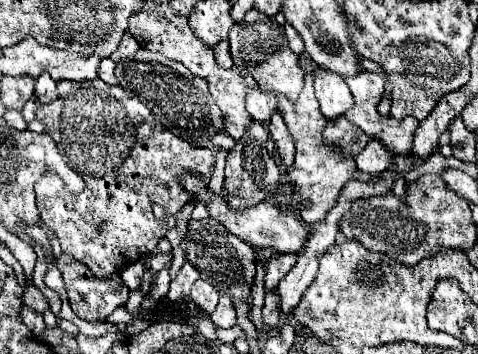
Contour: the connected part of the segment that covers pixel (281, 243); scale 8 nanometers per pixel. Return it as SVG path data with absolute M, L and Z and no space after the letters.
M186 174L186 176L182 176L182 182L186 184L188 192L194 192L196 202L206 202L210 216L218 216L230 232L234 232L238 238L246 240L254 248L276 248L278 252L302 252L306 248L312 226L306 224L302 218L296 218L296 216L276 208L276 204L262 202L262 204L258 204L258 208L250 208L250 212L230 212L230 208L226 208L226 200L222 200L224 194L214 196L208 186L202 188L202 184L198 184L198 176Z

